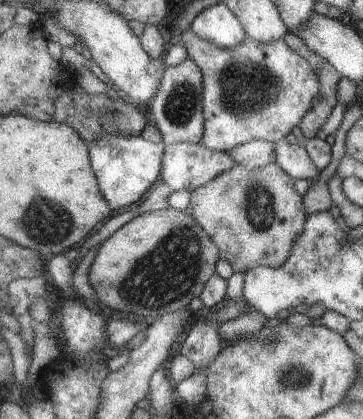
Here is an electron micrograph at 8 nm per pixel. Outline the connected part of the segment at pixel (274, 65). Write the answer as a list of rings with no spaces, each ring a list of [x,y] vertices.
[[[187,30],[181,42],[202,72],[204,133],[199,144],[214,151],[230,151],[237,145],[261,139],[282,142],[320,99],[316,69],[284,39],[264,43],[247,34],[247,40],[223,47]]]

